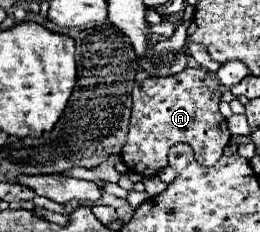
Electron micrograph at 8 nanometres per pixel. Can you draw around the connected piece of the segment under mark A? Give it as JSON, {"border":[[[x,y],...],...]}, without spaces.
{"border":[[[187,67],[173,77],[145,77],[137,79],[131,91],[133,113],[127,141],[123,145],[123,163],[129,171],[143,177],[153,177],[165,167],[167,151],[175,143],[189,143],[195,151],[195,159],[213,167],[225,145],[231,141],[231,133],[225,117],[219,113],[219,83],[203,67]]]}

